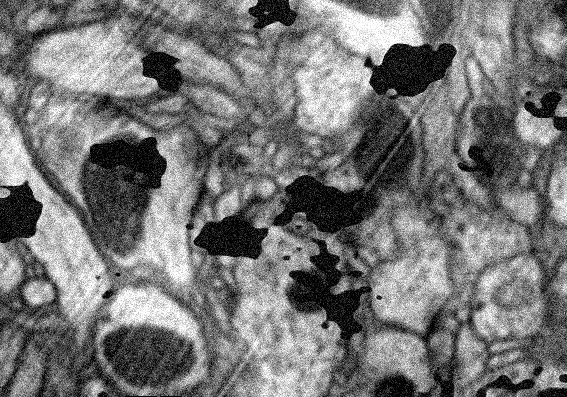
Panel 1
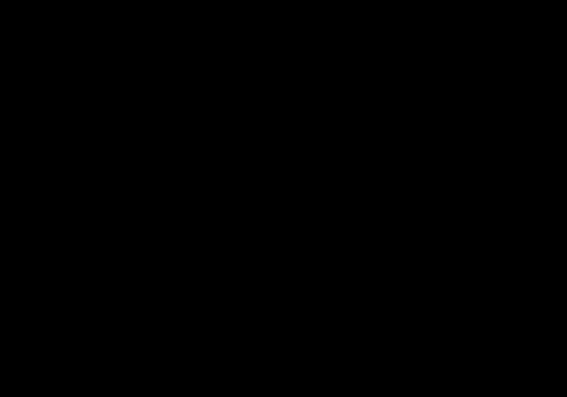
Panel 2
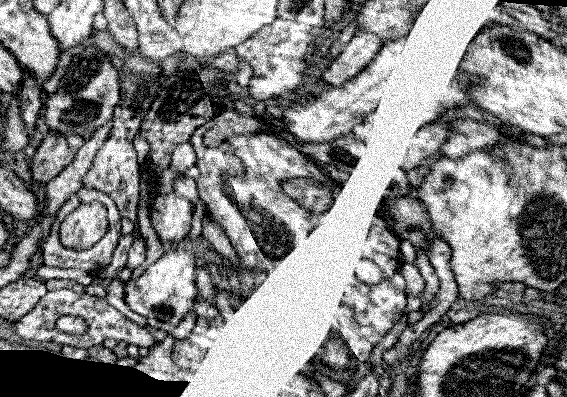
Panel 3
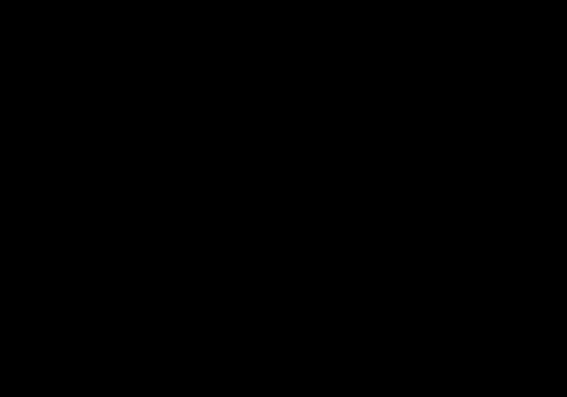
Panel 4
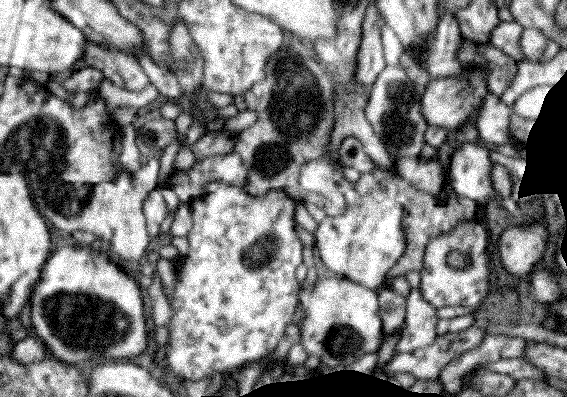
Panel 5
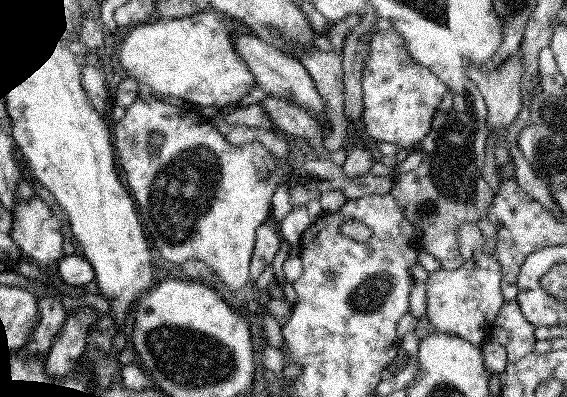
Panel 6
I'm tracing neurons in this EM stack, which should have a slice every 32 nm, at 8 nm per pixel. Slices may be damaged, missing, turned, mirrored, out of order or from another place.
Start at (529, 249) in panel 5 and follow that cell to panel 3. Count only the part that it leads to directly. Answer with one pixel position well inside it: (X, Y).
(2, 183)

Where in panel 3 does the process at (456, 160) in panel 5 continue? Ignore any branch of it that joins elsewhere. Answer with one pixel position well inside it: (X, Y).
(30, 97)

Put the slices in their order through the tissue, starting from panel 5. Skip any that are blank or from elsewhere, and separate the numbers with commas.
5, 1, 6, 3

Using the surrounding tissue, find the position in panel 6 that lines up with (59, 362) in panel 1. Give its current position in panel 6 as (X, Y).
(96, 346)

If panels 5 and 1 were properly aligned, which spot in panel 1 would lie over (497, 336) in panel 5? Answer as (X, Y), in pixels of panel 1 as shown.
(547, 369)

